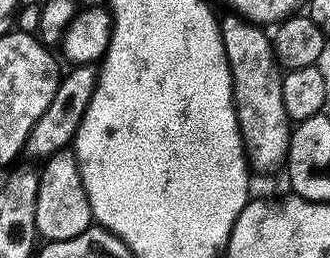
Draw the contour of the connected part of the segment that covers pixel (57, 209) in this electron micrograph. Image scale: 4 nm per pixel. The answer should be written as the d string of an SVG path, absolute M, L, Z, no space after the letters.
M74 149L59 150L42 166L43 174L38 175L39 191L35 201L36 235L47 242L64 242L73 236L81 236L81 232L91 229L93 215Z

